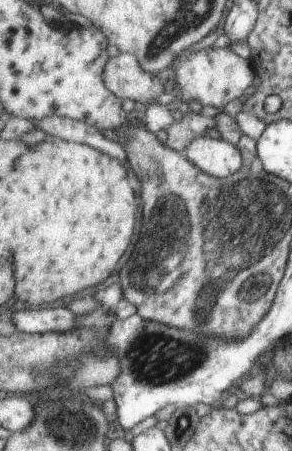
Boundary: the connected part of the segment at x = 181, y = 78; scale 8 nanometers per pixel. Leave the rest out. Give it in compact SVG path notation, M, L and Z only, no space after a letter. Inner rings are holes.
M208 46L198 51L186 50L175 61L175 95L178 100L197 106L223 109L234 99L244 98L246 89L254 83L256 69L249 59L243 59L228 46L214 48Z

